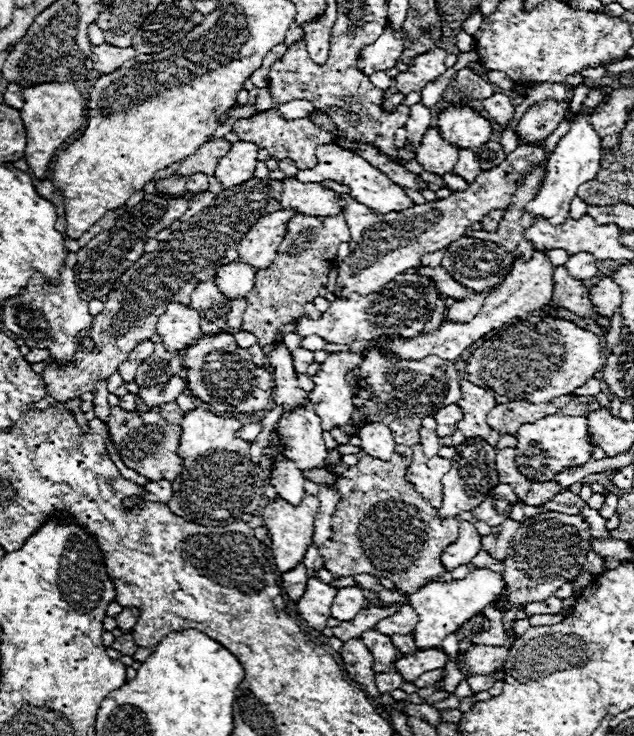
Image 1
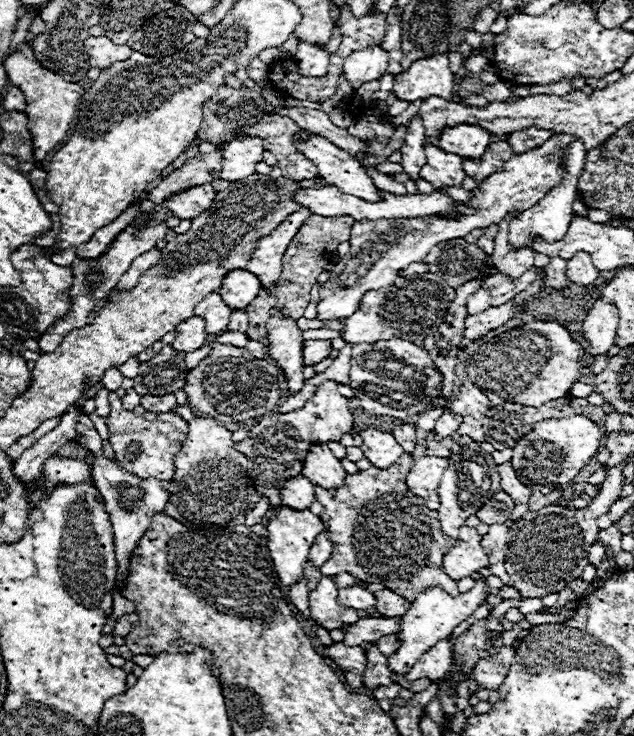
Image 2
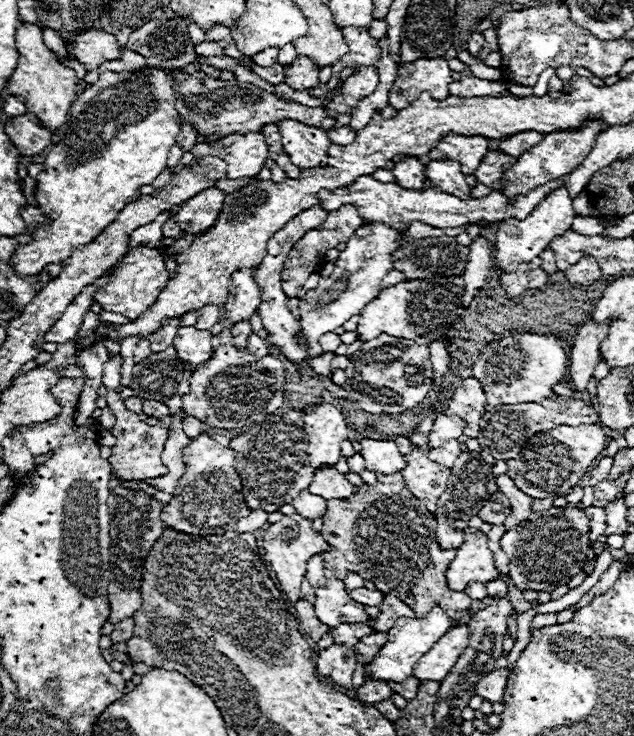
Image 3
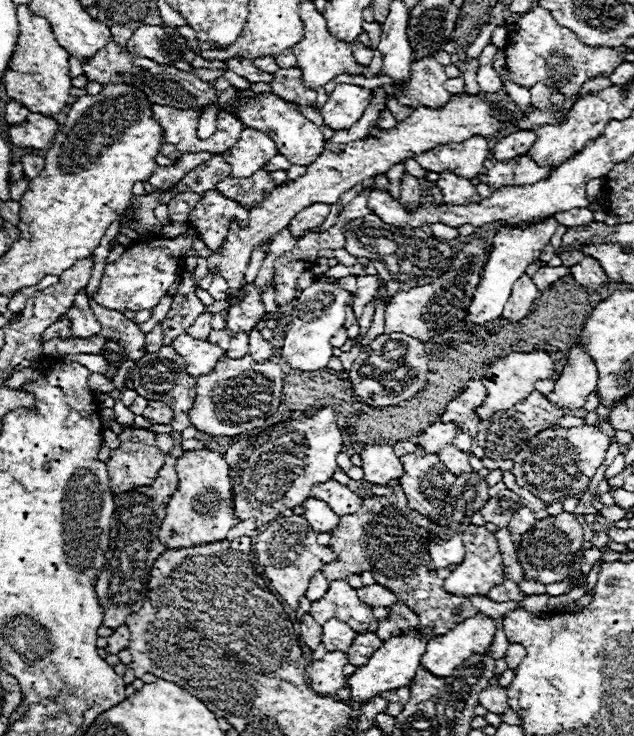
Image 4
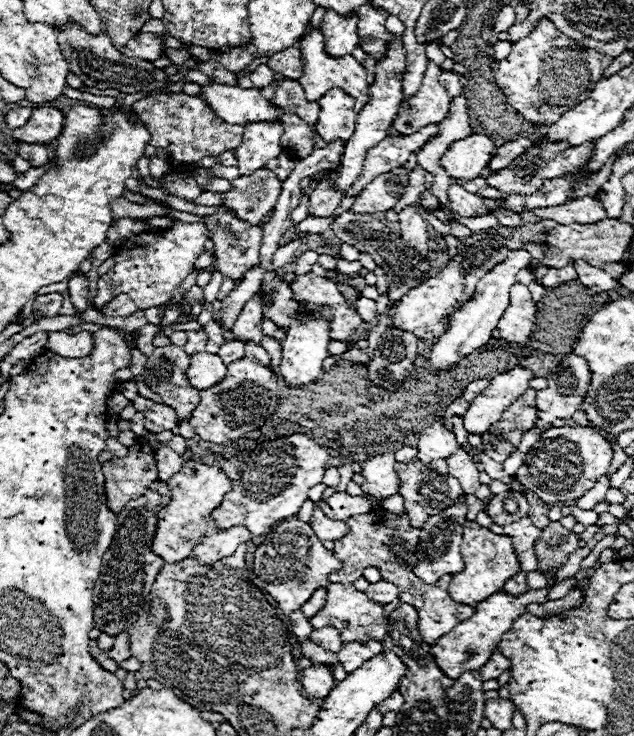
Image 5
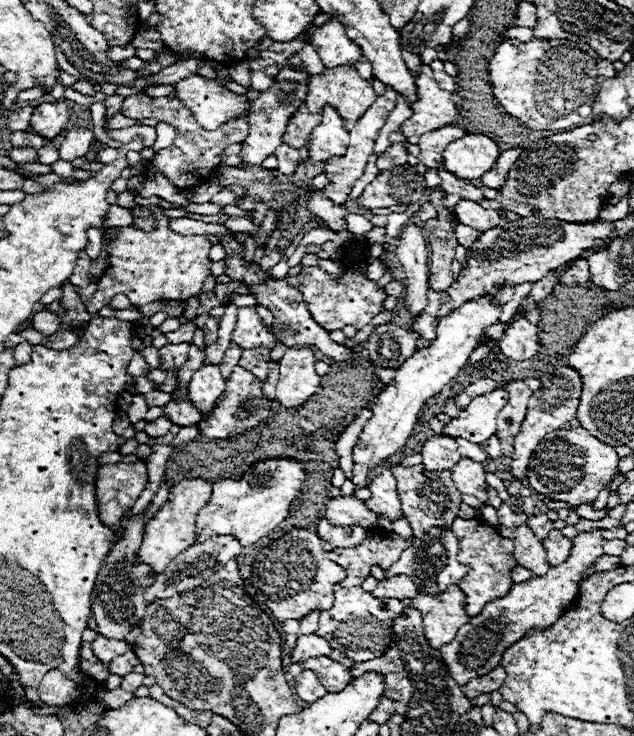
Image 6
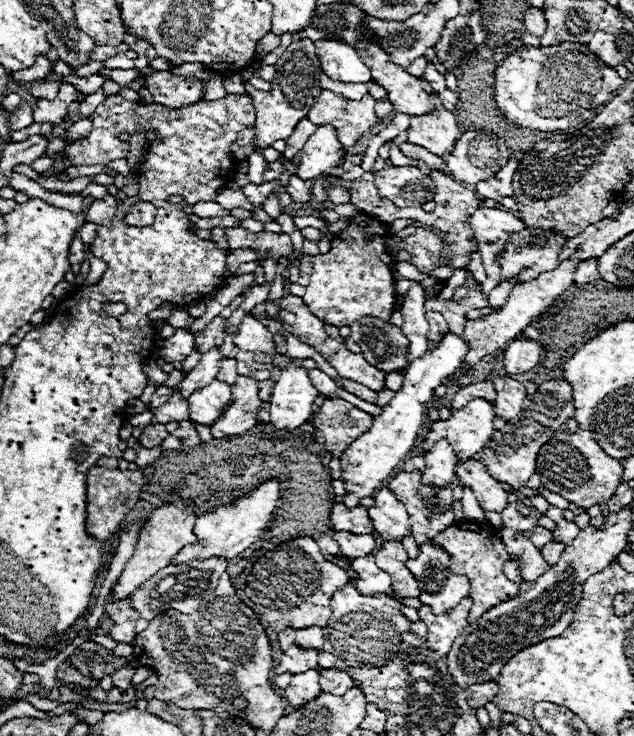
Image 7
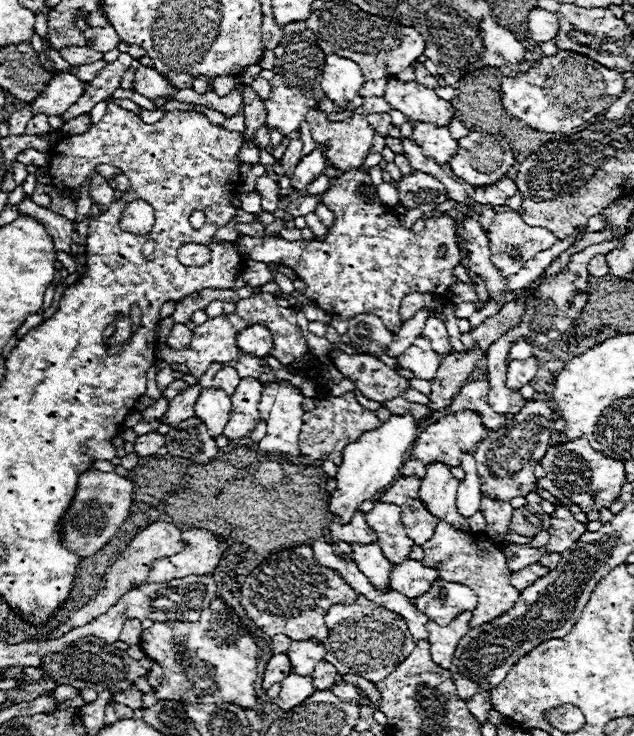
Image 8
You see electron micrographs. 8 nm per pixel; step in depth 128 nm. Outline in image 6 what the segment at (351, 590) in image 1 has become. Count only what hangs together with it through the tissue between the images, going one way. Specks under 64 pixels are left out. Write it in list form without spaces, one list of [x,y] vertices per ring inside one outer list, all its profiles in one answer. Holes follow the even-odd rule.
[[[400,574],[400,576],[390,576],[388,580],[380,582],[372,594],[380,596],[380,598],[396,596],[398,600],[404,600],[404,598],[414,598],[418,594],[418,588],[408,576]]]

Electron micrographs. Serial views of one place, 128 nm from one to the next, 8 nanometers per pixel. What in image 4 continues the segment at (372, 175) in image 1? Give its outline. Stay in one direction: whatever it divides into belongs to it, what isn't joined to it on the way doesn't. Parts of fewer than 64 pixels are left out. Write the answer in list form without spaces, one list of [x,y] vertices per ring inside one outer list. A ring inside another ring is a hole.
[[[264,92],[264,94],[256,94],[254,98],[246,100],[246,98],[240,98],[236,100],[234,104],[234,110],[232,110],[244,126],[250,126],[250,128],[260,128],[260,130],[266,130],[272,140],[276,140],[276,148],[282,156],[286,156],[292,164],[300,164],[300,166],[308,166],[316,160],[316,156],[320,156],[320,152],[324,150],[324,142],[326,138],[322,136],[320,128],[306,120],[298,110],[294,110],[288,102],[280,100],[278,96],[274,96],[272,92]]]

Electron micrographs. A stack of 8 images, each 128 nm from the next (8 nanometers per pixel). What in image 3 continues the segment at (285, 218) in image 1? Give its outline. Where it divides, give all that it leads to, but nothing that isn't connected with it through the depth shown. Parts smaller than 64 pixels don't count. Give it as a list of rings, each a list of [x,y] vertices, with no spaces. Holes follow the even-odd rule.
[[[320,206],[316,208],[308,208],[304,212],[300,212],[300,216],[292,218],[280,232],[276,232],[276,236],[272,236],[272,240],[268,242],[268,252],[264,256],[264,260],[260,262],[258,266],[258,272],[254,274],[254,280],[260,284],[260,308],[258,308],[258,314],[262,318],[262,324],[264,324],[264,330],[268,330],[270,334],[270,340],[274,346],[278,346],[282,350],[282,354],[294,362],[304,362],[304,356],[306,356],[306,346],[298,346],[296,344],[296,332],[300,332],[300,324],[298,320],[290,314],[288,306],[286,306],[286,294],[282,292],[282,286],[280,286],[280,272],[282,272],[282,264],[288,256],[288,252],[292,250],[292,246],[296,244],[296,240],[300,240],[300,236],[304,236],[304,232],[308,232],[308,228],[318,228],[320,224],[324,224],[328,212]]]

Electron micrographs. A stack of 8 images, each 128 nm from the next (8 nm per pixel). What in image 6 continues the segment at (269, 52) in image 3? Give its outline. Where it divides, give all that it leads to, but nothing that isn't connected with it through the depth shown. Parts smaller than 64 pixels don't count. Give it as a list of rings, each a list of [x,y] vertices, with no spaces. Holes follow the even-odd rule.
[[[250,72],[250,78],[252,78],[252,88],[258,90],[258,92],[266,92],[272,86],[272,82],[274,82],[264,72]]]

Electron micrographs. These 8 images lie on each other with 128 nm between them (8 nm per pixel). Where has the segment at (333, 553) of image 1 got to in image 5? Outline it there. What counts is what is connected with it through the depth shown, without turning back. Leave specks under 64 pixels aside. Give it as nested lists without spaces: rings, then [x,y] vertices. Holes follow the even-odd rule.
[[[376,510],[370,512],[368,516],[356,516],[356,520],[348,520],[350,526],[350,534],[344,536],[344,540],[336,540],[334,542],[334,556],[344,564],[344,568],[340,572],[334,572],[328,580],[330,582],[340,582],[340,584],[354,584],[362,572],[370,566],[378,568],[384,580],[392,580],[392,584],[396,584],[400,588],[400,600],[412,604],[418,610],[418,628],[420,628],[420,636],[426,644],[434,644],[440,636],[452,632],[452,628],[468,618],[474,616],[474,608],[466,606],[466,604],[456,604],[450,594],[448,594],[448,582],[450,576],[444,576],[440,582],[436,584],[424,584],[424,580],[420,580],[416,574],[412,574],[408,570],[410,564],[416,562],[416,546],[418,546],[418,536],[420,536],[420,528],[412,528],[406,514],[404,516],[392,516],[386,510]]]

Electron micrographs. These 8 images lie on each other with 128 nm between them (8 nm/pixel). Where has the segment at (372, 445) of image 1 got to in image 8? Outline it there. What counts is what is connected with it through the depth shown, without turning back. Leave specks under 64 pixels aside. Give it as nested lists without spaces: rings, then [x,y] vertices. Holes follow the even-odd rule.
[[[374,502],[374,510],[366,514],[366,522],[376,532],[378,546],[392,564],[402,564],[408,560],[414,542],[404,532],[400,508],[396,504]]]

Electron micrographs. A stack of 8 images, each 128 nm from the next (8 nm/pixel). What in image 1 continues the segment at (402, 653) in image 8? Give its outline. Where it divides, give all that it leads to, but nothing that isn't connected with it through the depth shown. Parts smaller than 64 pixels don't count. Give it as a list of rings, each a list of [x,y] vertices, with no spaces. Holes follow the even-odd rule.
[[[310,578],[306,584],[304,596],[296,602],[300,616],[316,630],[326,628],[326,620],[330,618],[330,608],[336,596],[336,588],[324,584],[320,578]]]

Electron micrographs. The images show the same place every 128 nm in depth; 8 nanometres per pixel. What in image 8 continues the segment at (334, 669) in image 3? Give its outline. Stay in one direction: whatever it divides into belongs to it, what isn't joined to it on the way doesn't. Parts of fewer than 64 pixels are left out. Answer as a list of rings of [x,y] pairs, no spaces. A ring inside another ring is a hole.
[[[286,676],[282,680],[282,690],[280,694],[272,700],[272,704],[276,704],[280,710],[288,710],[294,708],[296,704],[302,704],[308,696],[312,696],[314,686],[310,676]]]

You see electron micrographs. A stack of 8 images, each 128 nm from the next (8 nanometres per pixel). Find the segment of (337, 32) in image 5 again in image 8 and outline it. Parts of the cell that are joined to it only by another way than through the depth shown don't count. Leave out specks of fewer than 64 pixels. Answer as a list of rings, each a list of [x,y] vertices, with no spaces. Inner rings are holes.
[[[326,56],[324,64],[324,76],[322,76],[322,90],[326,98],[330,98],[336,106],[346,108],[350,100],[358,96],[358,90],[364,84],[364,76],[360,72],[360,66],[348,58],[340,56]]]

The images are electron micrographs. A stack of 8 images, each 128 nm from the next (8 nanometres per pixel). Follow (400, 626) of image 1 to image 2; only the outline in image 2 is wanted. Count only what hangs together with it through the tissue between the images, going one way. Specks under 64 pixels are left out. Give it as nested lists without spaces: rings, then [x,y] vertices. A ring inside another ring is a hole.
[[[362,618],[346,628],[342,642],[352,646],[362,646],[380,636],[396,634],[398,626],[400,626],[400,618]]]

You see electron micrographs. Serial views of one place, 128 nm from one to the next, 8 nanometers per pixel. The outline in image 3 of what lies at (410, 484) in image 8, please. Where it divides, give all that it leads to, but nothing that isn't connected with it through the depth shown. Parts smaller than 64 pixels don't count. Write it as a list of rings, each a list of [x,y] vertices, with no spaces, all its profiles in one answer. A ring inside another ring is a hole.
[[[414,447],[412,452],[404,454],[406,468],[402,472],[406,488],[426,504],[430,512],[436,510],[436,502],[446,490],[450,470],[442,464],[428,458],[426,448]]]

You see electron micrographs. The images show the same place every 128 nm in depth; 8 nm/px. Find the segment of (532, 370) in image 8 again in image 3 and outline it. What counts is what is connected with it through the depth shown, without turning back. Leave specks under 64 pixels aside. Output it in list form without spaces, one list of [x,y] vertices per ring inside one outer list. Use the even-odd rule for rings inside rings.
[[[520,264],[520,268],[514,274],[502,274],[502,286],[510,300],[520,300],[528,292],[528,284],[530,284],[528,272],[530,272],[530,266]]]

